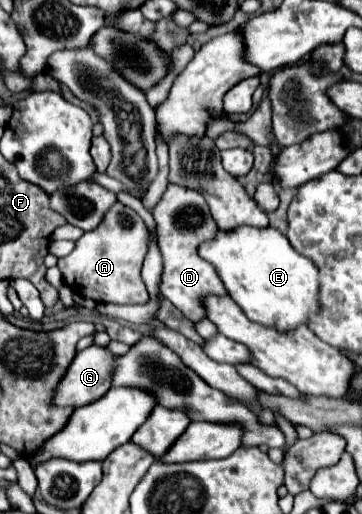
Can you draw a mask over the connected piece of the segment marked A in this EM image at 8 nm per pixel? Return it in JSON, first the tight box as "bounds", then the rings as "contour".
{"bounds":[58,202,150,304],"contour":[[[116,202],[106,212],[104,222],[96,230],[84,232],[82,238],[76,240],[76,248],[58,260],[58,268],[64,274],[64,282],[84,298],[110,304],[142,304],[148,300],[148,292],[140,276],[148,244],[150,232],[144,220],[132,208]]]}

